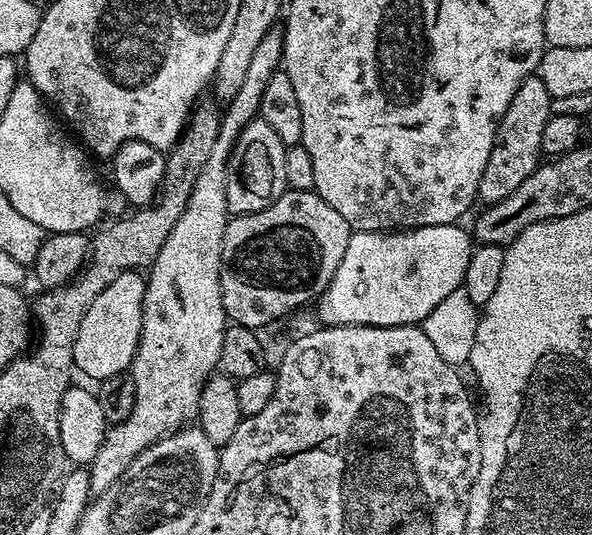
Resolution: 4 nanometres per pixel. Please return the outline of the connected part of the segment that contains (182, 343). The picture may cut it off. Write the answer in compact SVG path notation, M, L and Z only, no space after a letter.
M277 24L268 31L266 36L262 36L262 41L258 43L258 49L254 51L254 57L250 60L250 69L246 72L246 80L242 80L242 88L238 88L238 96L234 96L234 100L230 100L223 107L220 116L220 127L218 128L218 136L214 139L214 148L210 148L210 156L206 156L206 164L202 164L202 172L198 172L198 180L194 180L192 191L190 192L190 200L186 200L186 208L182 208L182 216L178 216L178 220L174 224L174 228L170 228L170 236L166 236L166 244L162 244L162 248L158 252L158 256L146 274L146 285L144 287L144 311L142 312L142 332L140 333L140 343L136 349L136 355L130 367L130 373L134 380L134 388L136 389L136 399L134 400L134 412L130 412L130 416L126 416L126 420L109 425L106 436L102 440L102 448L98 448L98 456L94 456L94 460L87 467L90 488L93 495L103 496L110 488L110 484L116 482L118 476L122 476L122 472L126 472L126 468L137 458L146 448L150 448L150 444L154 444L160 438L164 438L167 434L174 434L178 430L185 429L197 417L199 412L199 397L202 396L203 386L208 379L217 373L220 357L222 356L222 336L226 329L226 315L224 305L222 304L222 288L220 287L220 257L222 256L222 244L226 236L226 228L228 227L228 205L226 204L226 176L228 175L228 161L232 155L234 144L238 140L238 136L242 132L242 128L246 128L246 124L257 121L260 105L262 104L262 92L266 92L266 84L270 84L270 76L274 76L274 72L281 69L284 61L284 27Z

